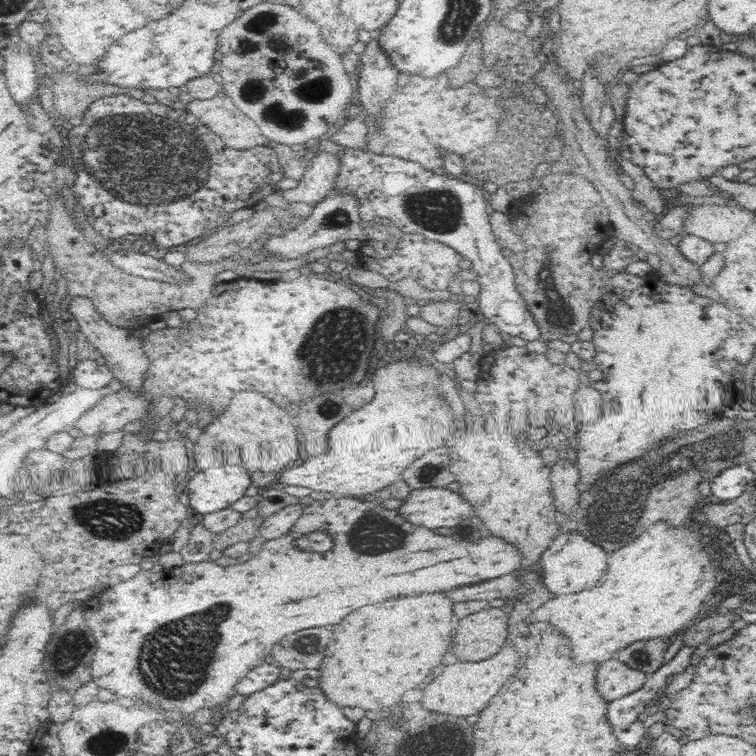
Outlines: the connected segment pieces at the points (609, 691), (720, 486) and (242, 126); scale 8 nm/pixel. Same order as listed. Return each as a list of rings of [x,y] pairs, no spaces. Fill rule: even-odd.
[[[612,660],[596,672],[596,690],[606,702],[612,702],[638,690],[647,677],[646,674],[624,666],[618,660]]]
[[[731,462],[712,478],[712,496],[720,501],[731,501],[740,498],[748,484],[754,482],[754,472],[748,464],[735,465]]]
[[[226,92],[206,100],[192,99],[188,110],[204,122],[204,127],[212,128],[212,132],[230,144],[230,148],[248,150],[266,142],[264,132],[254,121],[260,122],[260,112],[254,112],[250,104],[235,104]]]

